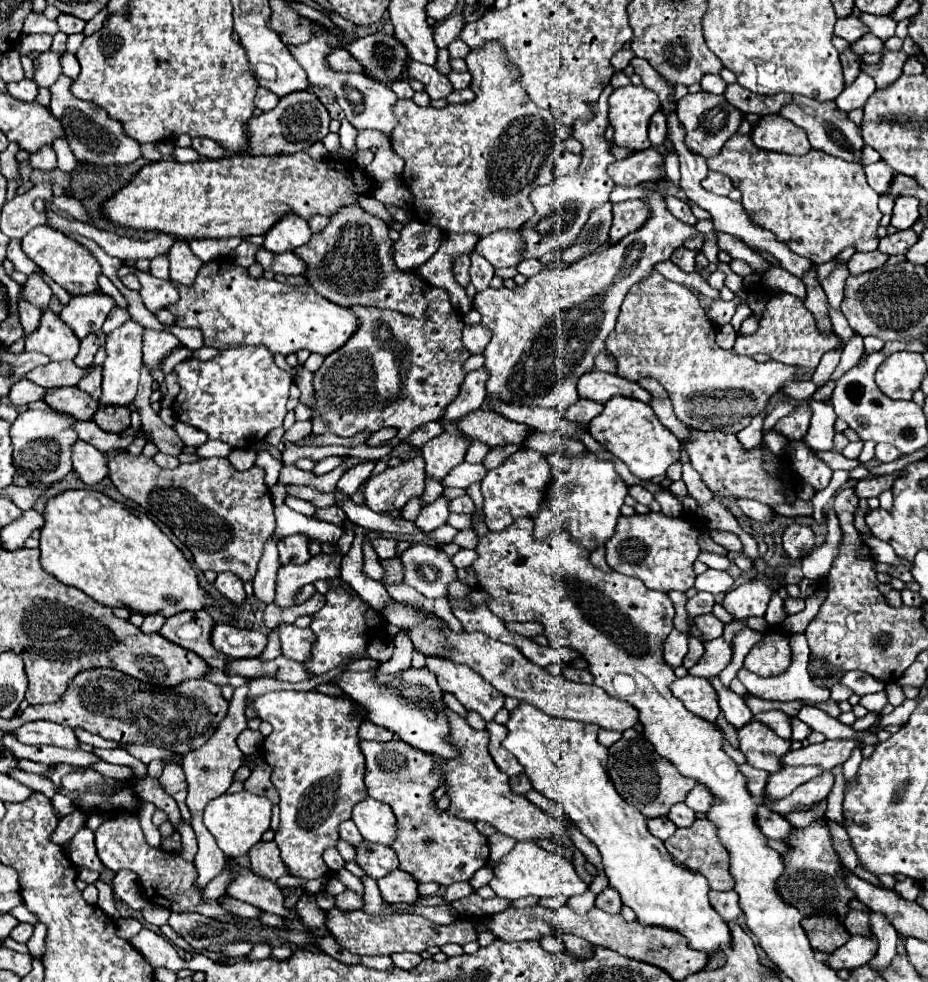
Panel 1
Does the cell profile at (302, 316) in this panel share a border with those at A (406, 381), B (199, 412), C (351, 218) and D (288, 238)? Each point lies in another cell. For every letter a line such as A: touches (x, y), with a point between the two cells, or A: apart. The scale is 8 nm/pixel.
A: touches (351, 334)
B: touches (248, 345)
C: touches (326, 298)
D: apart

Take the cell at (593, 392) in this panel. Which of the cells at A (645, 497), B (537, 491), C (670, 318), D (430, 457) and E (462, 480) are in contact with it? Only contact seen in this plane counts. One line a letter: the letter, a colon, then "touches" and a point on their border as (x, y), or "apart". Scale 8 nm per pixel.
A: apart
B: apart
C: touches (626, 378)
D: apart
E: apart

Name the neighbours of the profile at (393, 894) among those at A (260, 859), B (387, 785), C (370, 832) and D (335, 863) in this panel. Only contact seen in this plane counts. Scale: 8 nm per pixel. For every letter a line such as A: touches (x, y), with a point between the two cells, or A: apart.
A: apart
B: touches (408, 875)
C: apart
D: apart

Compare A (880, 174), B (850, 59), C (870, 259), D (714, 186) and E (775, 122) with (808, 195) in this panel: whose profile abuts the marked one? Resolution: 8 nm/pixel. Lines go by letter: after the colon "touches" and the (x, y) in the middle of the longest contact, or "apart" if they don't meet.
A: touches (868, 183)
B: apart
C: touches (867, 251)
D: touches (725, 175)
E: touches (775, 150)

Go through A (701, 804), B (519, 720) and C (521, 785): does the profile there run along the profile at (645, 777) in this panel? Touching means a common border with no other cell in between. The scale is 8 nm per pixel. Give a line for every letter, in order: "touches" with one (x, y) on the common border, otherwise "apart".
A: touches (690, 791)
B: touches (618, 792)
C: apart

